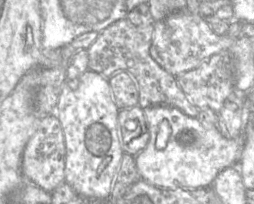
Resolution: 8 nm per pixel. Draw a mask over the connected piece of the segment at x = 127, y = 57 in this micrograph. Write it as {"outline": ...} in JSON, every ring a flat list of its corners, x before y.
{"outline":[[128,18,116,21,102,32,87,49,88,69,109,79,119,71,128,72,136,81,139,90,138,105,144,109,151,106,167,105,181,110,190,117,197,117,197,108,182,91,176,77,164,70,150,55,154,32,153,24,135,26]]}

